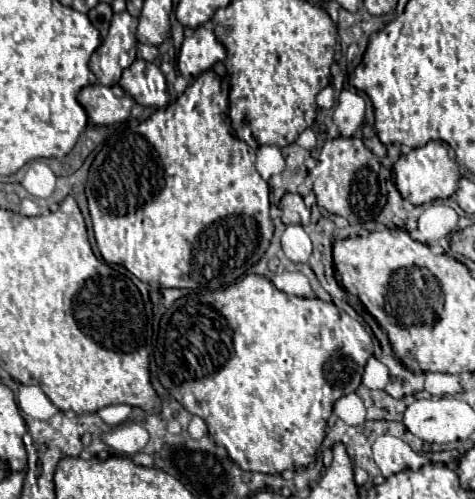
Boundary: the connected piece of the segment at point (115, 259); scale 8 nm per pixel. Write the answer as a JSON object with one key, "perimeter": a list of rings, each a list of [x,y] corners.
{"perimeter":[[[209,69],[177,101],[157,109],[135,129],[113,131],[101,145],[91,163],[85,189],[97,247],[107,263],[123,265],[153,287],[223,289],[241,279],[267,251],[273,235],[267,179],[283,169],[285,159],[279,147],[259,147],[255,163],[255,151],[231,133],[225,83]]]}

